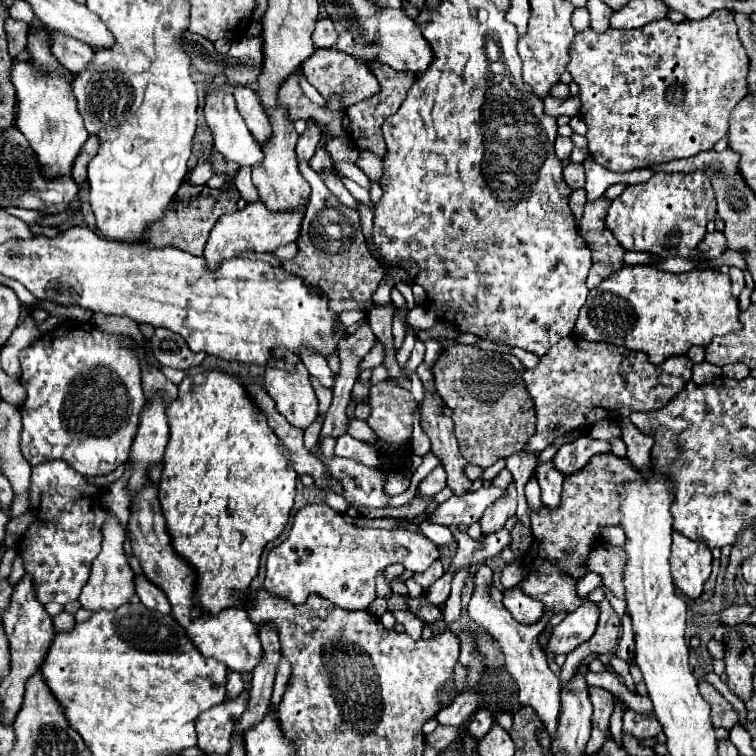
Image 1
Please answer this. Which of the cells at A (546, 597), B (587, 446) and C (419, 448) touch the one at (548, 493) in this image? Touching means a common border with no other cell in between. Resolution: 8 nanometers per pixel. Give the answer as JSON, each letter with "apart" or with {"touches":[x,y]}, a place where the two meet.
{"A":{"touches":[559,498]},"B":{"touches":[557,469]},"C":"apart"}

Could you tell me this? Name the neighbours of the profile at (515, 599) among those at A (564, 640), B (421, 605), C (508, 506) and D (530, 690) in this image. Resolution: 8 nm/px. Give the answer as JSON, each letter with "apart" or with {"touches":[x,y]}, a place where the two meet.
{"A":"apart","B":"apart","C":"apart","D":{"touches":[520,621]}}

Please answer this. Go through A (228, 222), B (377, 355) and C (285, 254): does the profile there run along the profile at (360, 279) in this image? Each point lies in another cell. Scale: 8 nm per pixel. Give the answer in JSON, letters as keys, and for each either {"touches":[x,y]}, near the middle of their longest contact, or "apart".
{"A":{"touches":[300,224]},"B":"apart","C":{"touches":[295,256]}}

